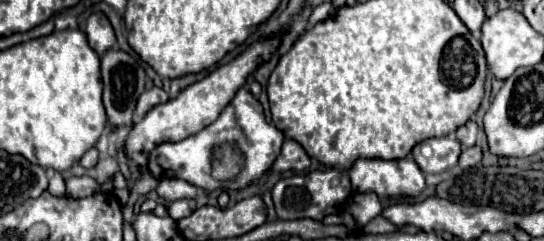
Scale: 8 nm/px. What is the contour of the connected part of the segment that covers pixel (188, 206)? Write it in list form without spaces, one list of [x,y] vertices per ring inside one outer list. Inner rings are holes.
[[[174,200],[168,206],[168,216],[178,220],[178,218],[184,218],[184,216],[190,216],[194,210],[196,210],[196,202],[194,200]]]

